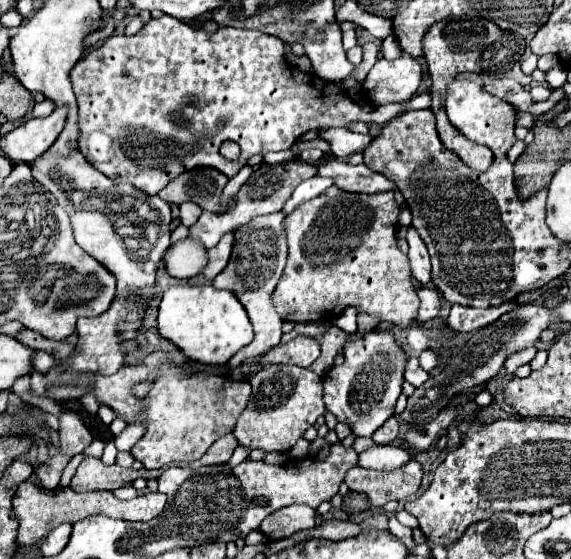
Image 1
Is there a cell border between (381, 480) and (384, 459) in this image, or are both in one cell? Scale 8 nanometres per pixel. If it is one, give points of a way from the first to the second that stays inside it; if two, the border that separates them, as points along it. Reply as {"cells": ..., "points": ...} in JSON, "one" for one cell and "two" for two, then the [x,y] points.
{"cells":"two","points":[[359,466],[365,467],[366,469],[392,472],[393,470],[403,468],[404,465],[407,465],[414,458]]}

